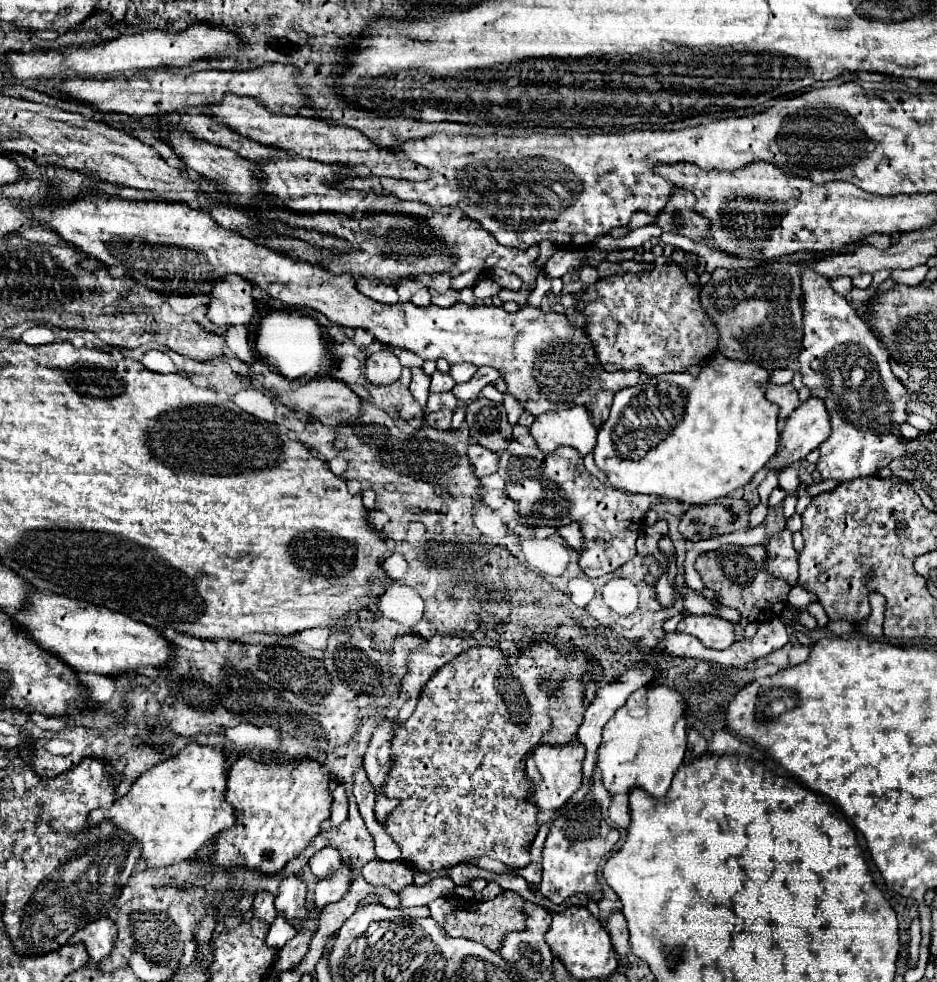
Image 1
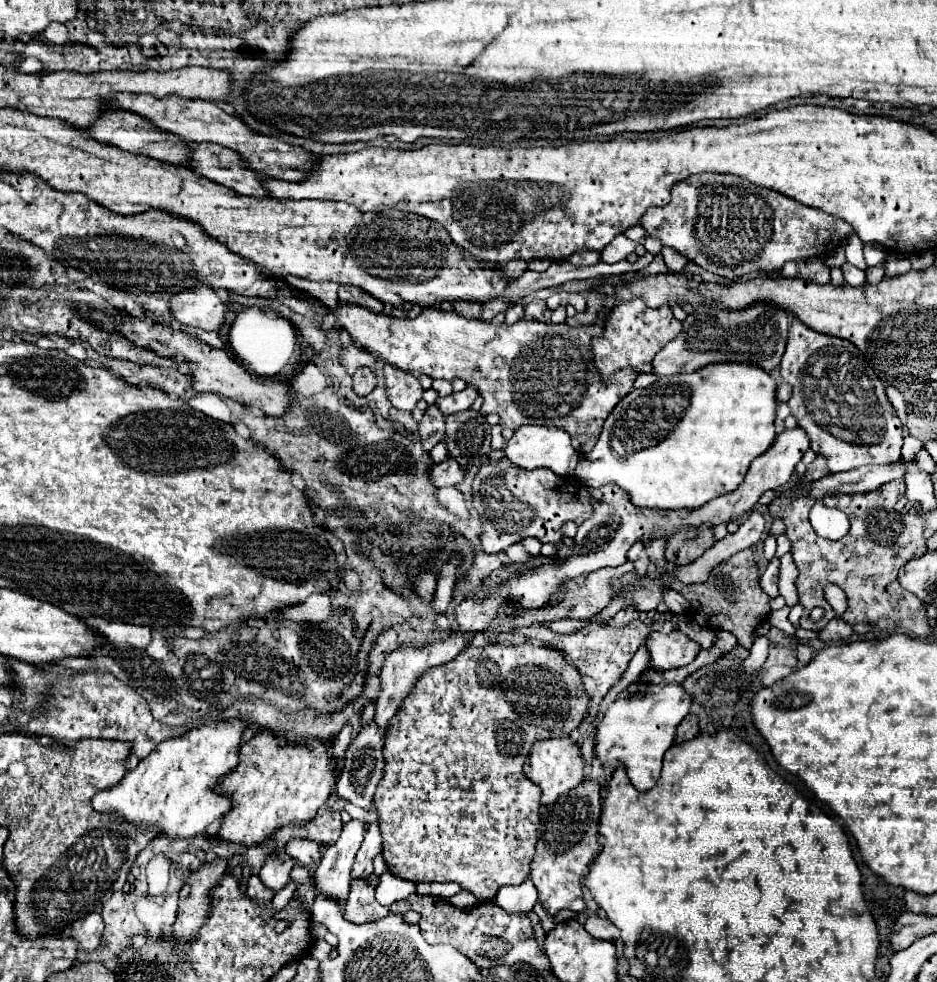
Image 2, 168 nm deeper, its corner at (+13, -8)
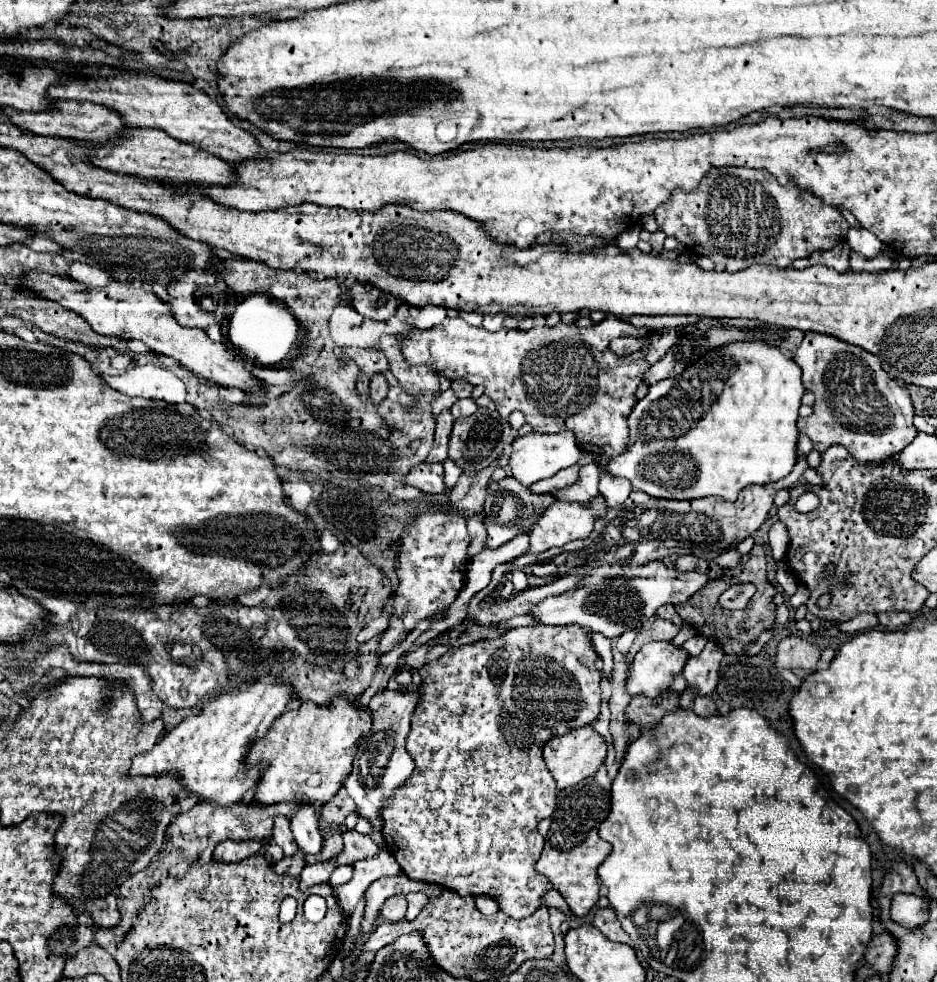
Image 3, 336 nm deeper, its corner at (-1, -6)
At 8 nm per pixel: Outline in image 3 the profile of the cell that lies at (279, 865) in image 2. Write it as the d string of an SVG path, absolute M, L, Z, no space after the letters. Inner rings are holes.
M279 817L275 819L275 829L273 829L273 843L277 843L283 849L285 857L293 857L299 851L299 847L295 847L295 839L289 825L291 825L289 819Z

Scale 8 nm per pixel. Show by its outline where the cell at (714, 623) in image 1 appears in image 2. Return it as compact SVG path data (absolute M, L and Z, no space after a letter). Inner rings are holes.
M653 631L649 633L645 647L649 651L649 661L651 661L647 669L659 673L689 665L697 657L697 651L701 649L681 631L669 631L669 633Z

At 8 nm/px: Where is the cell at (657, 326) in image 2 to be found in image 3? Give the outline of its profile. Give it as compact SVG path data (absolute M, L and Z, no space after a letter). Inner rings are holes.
M645 335L643 339L641 337L619 337L619 339L615 339L611 345L609 345L609 349L617 355L617 357L627 357L627 355L631 355L631 353L635 353L635 351L641 351L641 349L645 349L647 345L649 345L649 337Z

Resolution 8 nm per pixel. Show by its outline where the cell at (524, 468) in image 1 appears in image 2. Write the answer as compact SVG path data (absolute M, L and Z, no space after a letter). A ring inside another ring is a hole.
M507 459L503 461L489 461L479 467L473 485L471 485L471 495L473 495L473 507L483 521L483 531L481 531L481 547L485 553L501 553L509 545L519 543L525 537L535 537L541 543L555 543L561 547L561 525L565 521L573 519L589 519L593 515L593 505L589 503L589 493L587 489L575 479L575 477L557 477L549 469L515 469Z

